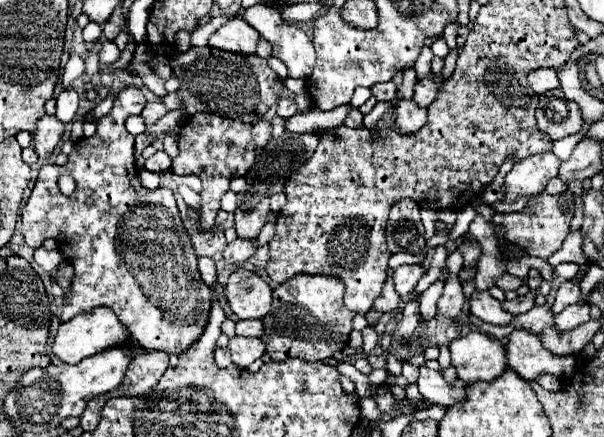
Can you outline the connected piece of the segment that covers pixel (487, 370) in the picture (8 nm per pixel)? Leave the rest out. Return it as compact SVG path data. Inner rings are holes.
M471 331L469 335L451 341L449 349L451 349L451 365L457 369L459 379L467 383L493 381L505 369L509 369L505 346L499 340L487 337L485 333Z

